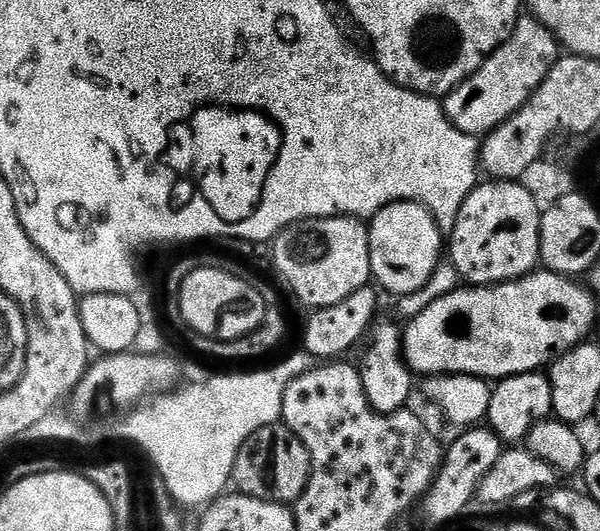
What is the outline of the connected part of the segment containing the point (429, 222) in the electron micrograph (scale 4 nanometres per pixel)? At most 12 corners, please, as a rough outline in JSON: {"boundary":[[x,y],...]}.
{"boundary":[[391,203],[367,229],[372,279],[422,290],[445,236],[421,203]]}

